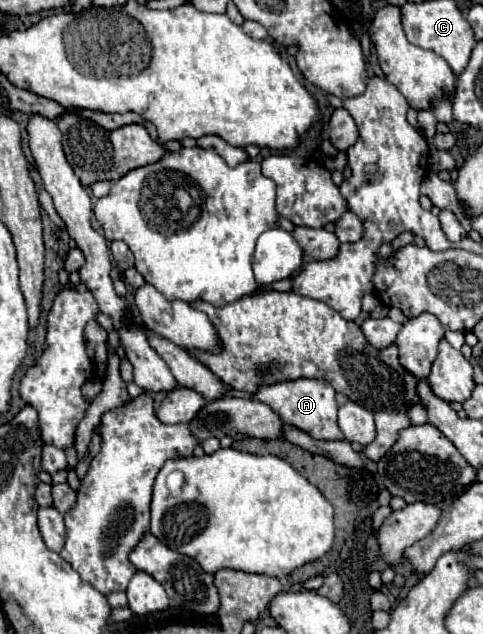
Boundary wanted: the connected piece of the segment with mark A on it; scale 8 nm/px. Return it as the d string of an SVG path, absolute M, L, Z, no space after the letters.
M300 378L300 380L294 380L294 382L280 382L280 384L274 384L274 386L262 386L262 390L258 390L254 394L254 398L264 402L266 406L270 406L286 424L308 432L312 438L344 440L344 434L338 426L336 392L334 392L334 388L326 386L324 382Z

